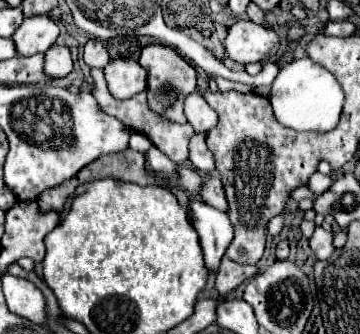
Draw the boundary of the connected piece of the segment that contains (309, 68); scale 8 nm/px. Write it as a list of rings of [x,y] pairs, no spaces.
[[[301,58],[285,64],[269,92],[269,102],[273,106],[275,118],[293,130],[305,132],[327,132],[339,122],[343,106],[343,90],[335,76],[321,64],[311,62],[311,58]]]

